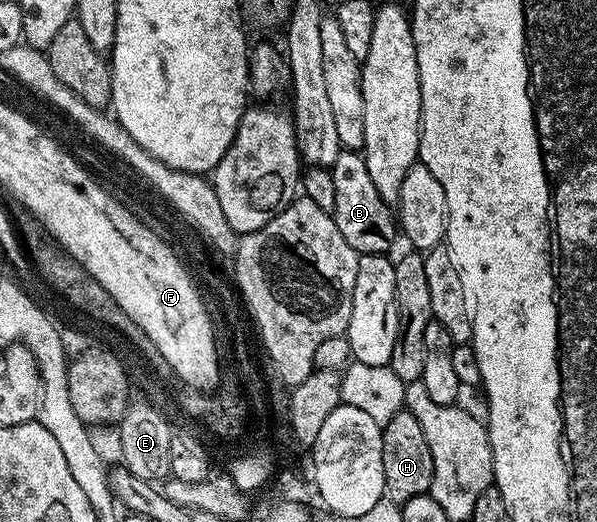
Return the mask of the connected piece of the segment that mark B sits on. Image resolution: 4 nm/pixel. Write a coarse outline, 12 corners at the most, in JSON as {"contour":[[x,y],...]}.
{"contour":[[359,151],[329,168],[335,224],[360,255],[387,255],[397,219]]}

